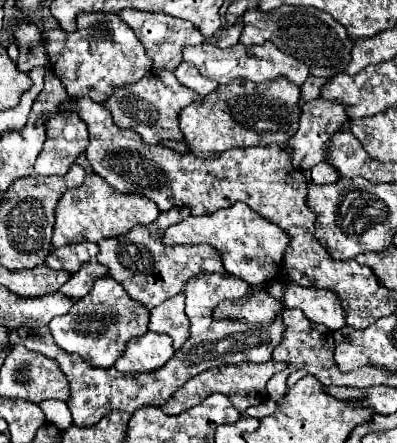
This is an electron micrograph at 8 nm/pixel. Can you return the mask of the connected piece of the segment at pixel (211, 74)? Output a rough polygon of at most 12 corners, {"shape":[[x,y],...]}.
{"shape":[[203,42],[183,60],[229,84],[285,76],[297,86],[309,68],[275,44],[219,48]]}

